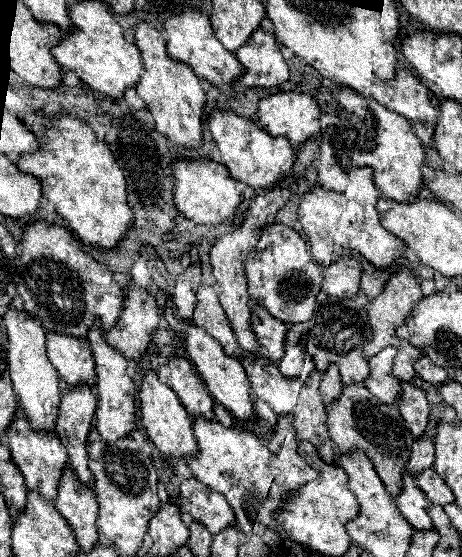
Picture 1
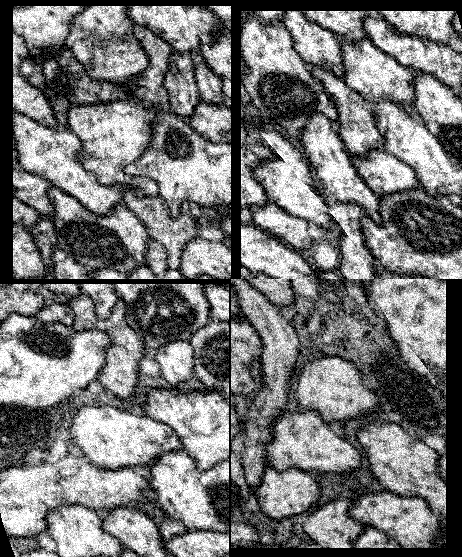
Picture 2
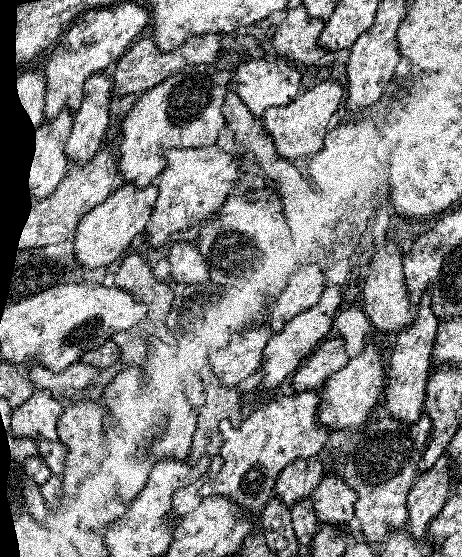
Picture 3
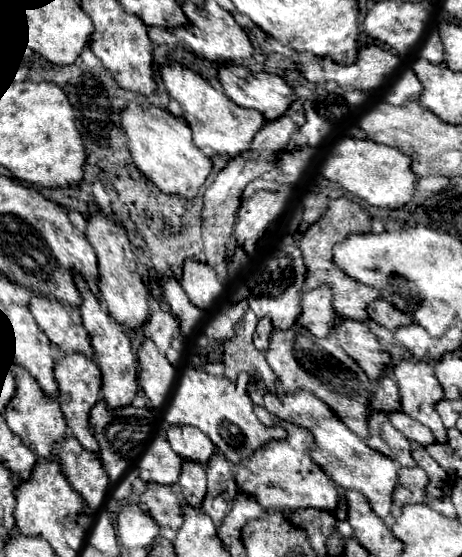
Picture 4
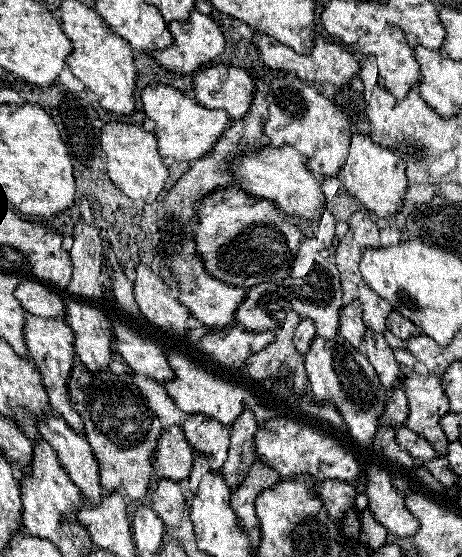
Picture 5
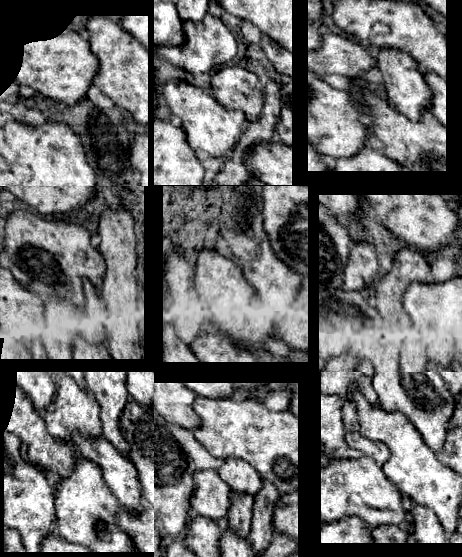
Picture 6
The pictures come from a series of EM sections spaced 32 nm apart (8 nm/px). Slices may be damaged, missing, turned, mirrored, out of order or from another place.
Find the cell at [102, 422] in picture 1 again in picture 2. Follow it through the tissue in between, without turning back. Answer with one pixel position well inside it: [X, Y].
[325, 152]

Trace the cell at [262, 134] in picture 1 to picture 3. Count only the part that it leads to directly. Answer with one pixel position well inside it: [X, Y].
[300, 129]

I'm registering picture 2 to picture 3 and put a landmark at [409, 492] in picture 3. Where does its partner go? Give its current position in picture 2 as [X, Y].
[302, 58]

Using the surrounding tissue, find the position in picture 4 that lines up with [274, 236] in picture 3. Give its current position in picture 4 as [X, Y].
[247, 227]

